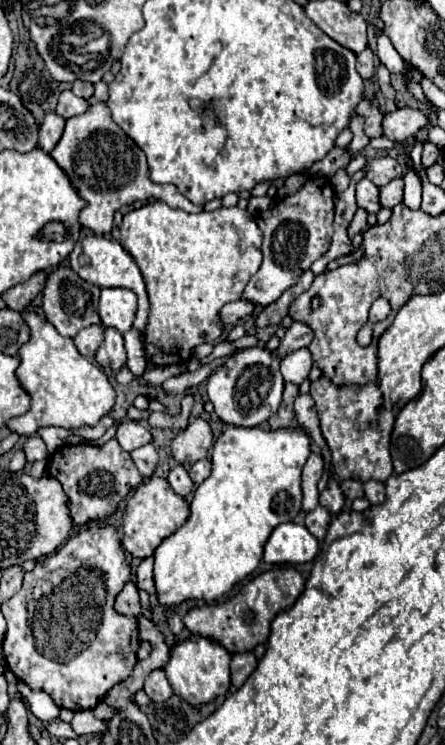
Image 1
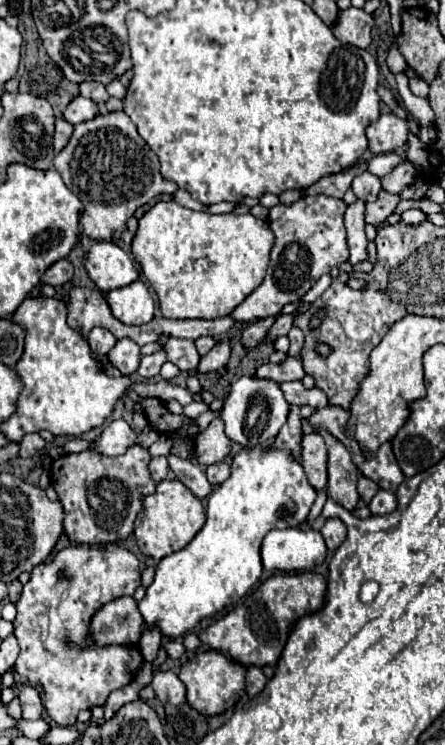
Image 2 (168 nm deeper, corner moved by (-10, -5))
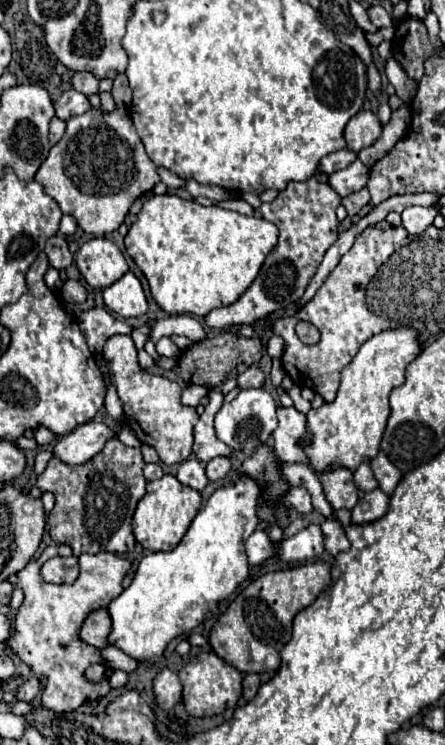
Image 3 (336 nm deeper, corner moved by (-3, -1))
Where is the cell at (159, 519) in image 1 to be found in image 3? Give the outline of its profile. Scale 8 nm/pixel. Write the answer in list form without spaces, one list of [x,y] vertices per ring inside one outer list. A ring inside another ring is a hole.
[[[163,475],[161,479],[147,483],[147,495],[139,501],[133,515],[133,535],[149,551],[171,551],[187,533],[199,507],[199,491],[181,485],[175,475]]]

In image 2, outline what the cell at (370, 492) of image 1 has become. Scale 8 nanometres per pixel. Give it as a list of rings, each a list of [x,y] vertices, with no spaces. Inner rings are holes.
[[[380,489],[374,499],[368,503],[372,515],[386,515],[386,513],[392,513],[396,509],[396,495],[392,491],[384,491]]]

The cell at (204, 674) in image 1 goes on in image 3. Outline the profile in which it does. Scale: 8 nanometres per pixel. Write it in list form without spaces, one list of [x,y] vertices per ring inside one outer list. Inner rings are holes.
[[[199,653],[197,657],[189,659],[185,667],[179,671],[179,679],[183,683],[183,703],[189,715],[203,717],[203,715],[217,715],[223,713],[229,699],[241,697],[241,679],[243,675],[215,653]]]

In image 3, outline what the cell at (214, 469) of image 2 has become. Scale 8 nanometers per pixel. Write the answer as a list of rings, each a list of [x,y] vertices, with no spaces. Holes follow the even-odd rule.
[[[215,457],[215,459],[211,459],[211,461],[205,465],[207,477],[209,477],[211,481],[217,481],[217,479],[227,477],[229,469],[231,469],[231,463],[229,463],[227,457]]]

